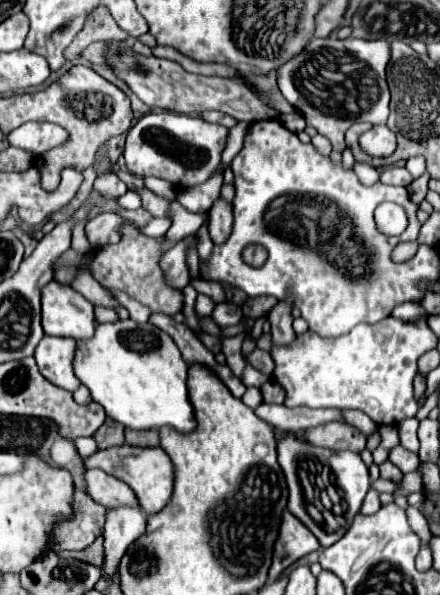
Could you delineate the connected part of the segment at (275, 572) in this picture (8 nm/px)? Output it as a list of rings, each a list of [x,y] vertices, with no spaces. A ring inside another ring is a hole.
[[[284,511],[282,515],[282,525],[280,525],[280,537],[274,545],[274,557],[272,557],[272,567],[270,567],[270,579],[278,579],[278,575],[290,567],[294,561],[300,557],[318,551],[318,539],[310,535],[308,527],[290,511]]]

